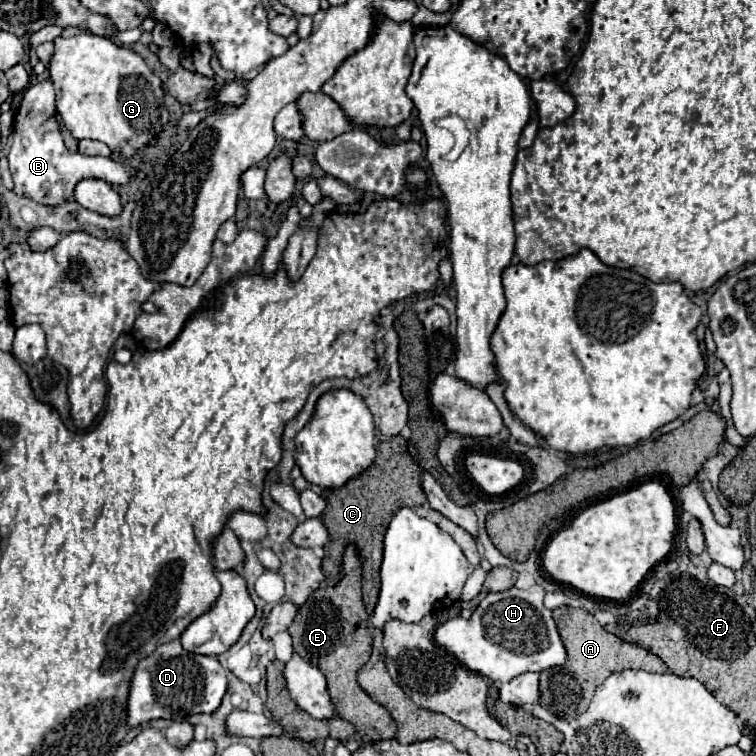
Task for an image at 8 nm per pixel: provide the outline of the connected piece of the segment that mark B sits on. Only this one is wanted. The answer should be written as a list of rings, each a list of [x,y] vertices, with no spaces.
[[[49,80],[37,82],[26,89],[13,124],[13,134],[13,144],[9,150],[9,168],[15,182],[13,190],[47,206],[57,206],[71,200],[73,186],[81,178],[101,178],[109,184],[127,184],[135,174],[135,168],[113,162],[111,158],[85,156],[65,148],[55,112],[55,90]]]

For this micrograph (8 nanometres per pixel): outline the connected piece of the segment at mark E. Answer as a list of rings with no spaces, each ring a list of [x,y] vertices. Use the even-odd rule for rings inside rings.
[[[349,544],[345,548],[343,554],[343,572],[345,576],[341,578],[341,582],[333,588],[319,588],[317,592],[313,592],[309,596],[309,600],[299,608],[297,618],[293,620],[293,624],[289,626],[289,634],[293,638],[293,648],[295,652],[305,658],[307,662],[313,662],[317,668],[321,668],[321,672],[327,678],[327,690],[337,706],[337,716],[341,716],[343,720],[351,722],[357,730],[357,734],[361,736],[361,740],[365,742],[381,742],[381,740],[391,740],[395,738],[397,732],[397,724],[391,718],[391,714],[377,702],[373,702],[369,698],[369,694],[357,684],[357,672],[359,668],[369,660],[371,656],[371,644],[373,644],[373,624],[369,620],[369,614],[365,610],[365,604],[361,600],[361,562],[357,558],[357,550],[353,544]]]

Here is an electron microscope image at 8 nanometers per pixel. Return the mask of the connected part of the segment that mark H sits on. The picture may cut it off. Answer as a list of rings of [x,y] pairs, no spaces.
[[[531,586],[529,590],[509,588],[505,592],[491,592],[483,598],[483,602],[475,608],[473,618],[453,618],[445,624],[437,626],[435,640],[443,648],[447,648],[451,654],[457,656],[459,662],[463,662],[469,670],[493,680],[493,682],[509,682],[511,678],[523,674],[523,672],[543,672],[553,666],[563,666],[567,662],[567,650],[559,638],[557,624],[551,616],[551,610],[543,606],[545,590],[541,586]]]

